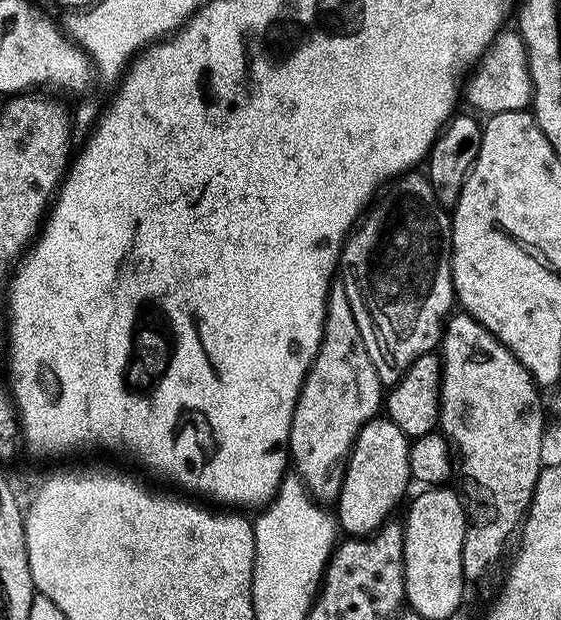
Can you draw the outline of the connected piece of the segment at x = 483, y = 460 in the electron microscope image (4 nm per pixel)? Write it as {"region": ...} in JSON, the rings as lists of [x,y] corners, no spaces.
{"region":[[[459,310],[448,316],[446,324],[443,326],[443,338],[441,341],[441,359],[443,361],[443,381],[441,382],[441,390],[439,391],[439,422],[438,427],[441,429],[443,436],[446,437],[447,443],[457,453],[457,468],[463,471],[463,488],[461,487],[461,496],[465,501],[465,511],[467,514],[468,529],[465,534],[465,542],[463,543],[463,574],[468,581],[479,580],[499,559],[503,556],[503,551],[507,548],[507,543],[512,543],[513,537],[518,533],[523,518],[527,514],[527,507],[531,504],[533,498],[533,490],[537,486],[537,478],[539,472],[544,468],[541,462],[541,442],[545,429],[545,421],[543,422],[543,408],[545,412],[545,400],[541,395],[541,389],[535,383],[535,379],[529,374],[529,370],[525,366],[521,366],[521,362],[517,362],[517,358],[508,350],[495,336],[489,334],[489,330],[485,330],[485,326],[481,326],[481,322],[477,322],[469,315],[468,312]]]}

